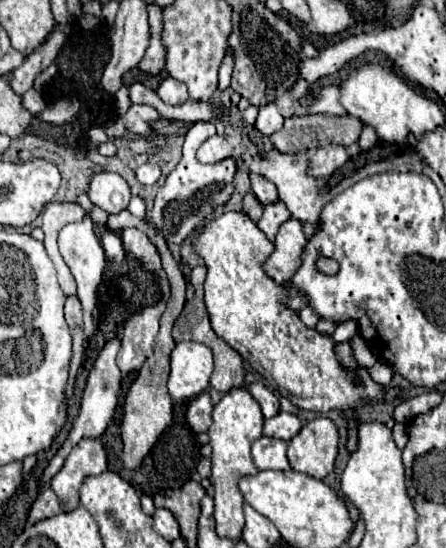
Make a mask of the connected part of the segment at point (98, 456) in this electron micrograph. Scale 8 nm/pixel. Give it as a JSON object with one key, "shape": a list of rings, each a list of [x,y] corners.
{"shape":[[[82,439],[68,455],[64,467],[50,479],[50,487],[60,499],[62,511],[74,511],[80,503],[78,491],[88,475],[106,471],[106,451],[100,439]]]}

